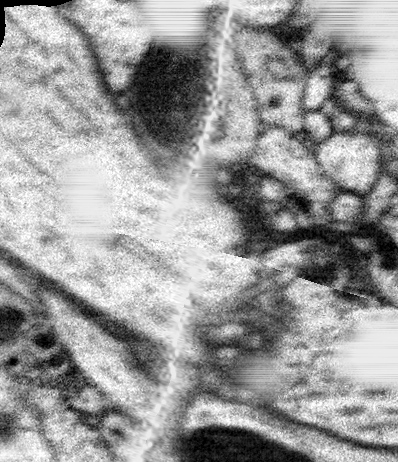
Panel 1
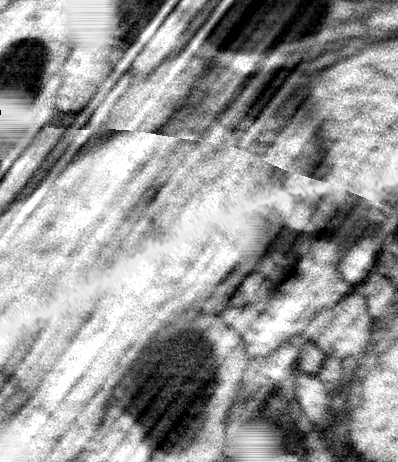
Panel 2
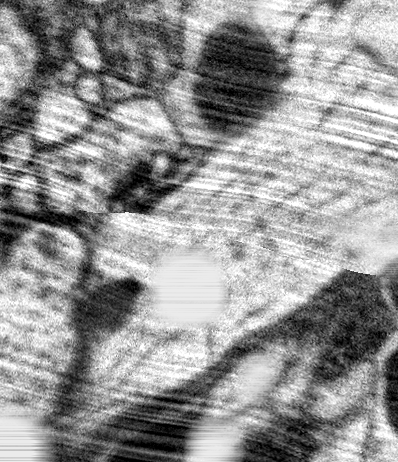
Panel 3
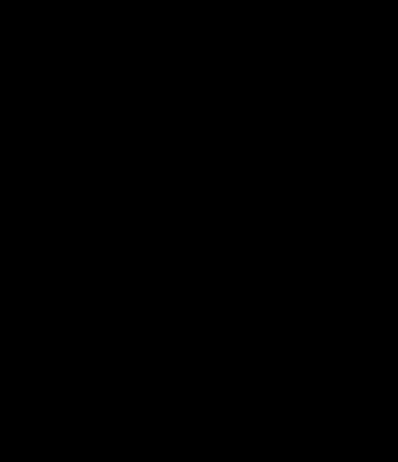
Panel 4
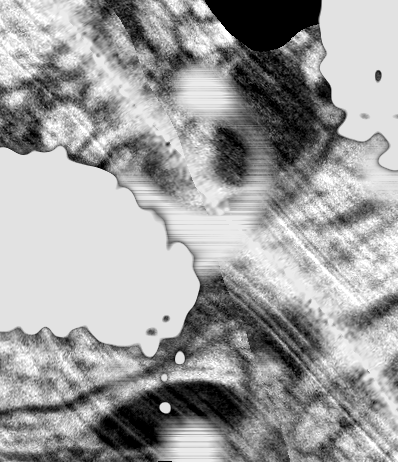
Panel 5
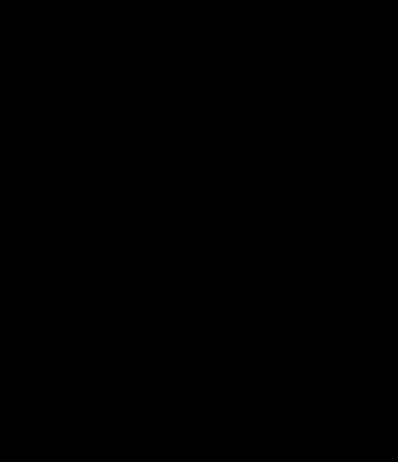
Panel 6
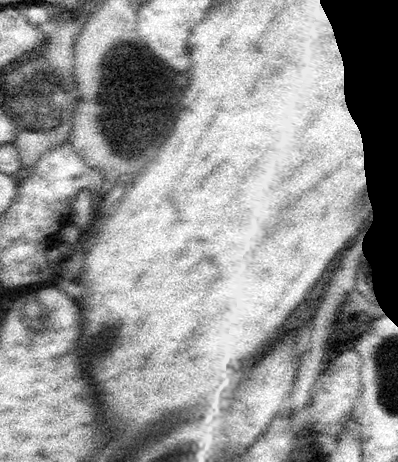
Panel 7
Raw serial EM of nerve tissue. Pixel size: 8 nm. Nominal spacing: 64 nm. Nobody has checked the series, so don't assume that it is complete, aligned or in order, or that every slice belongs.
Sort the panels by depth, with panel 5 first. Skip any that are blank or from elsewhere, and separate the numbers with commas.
5, 1, 2, 7, 3

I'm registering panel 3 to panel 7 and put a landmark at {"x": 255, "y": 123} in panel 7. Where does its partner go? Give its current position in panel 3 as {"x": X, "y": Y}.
{"x": 342, "y": 124}

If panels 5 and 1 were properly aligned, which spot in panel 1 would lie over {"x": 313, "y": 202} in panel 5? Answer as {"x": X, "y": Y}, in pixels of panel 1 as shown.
{"x": 125, "y": 177}

